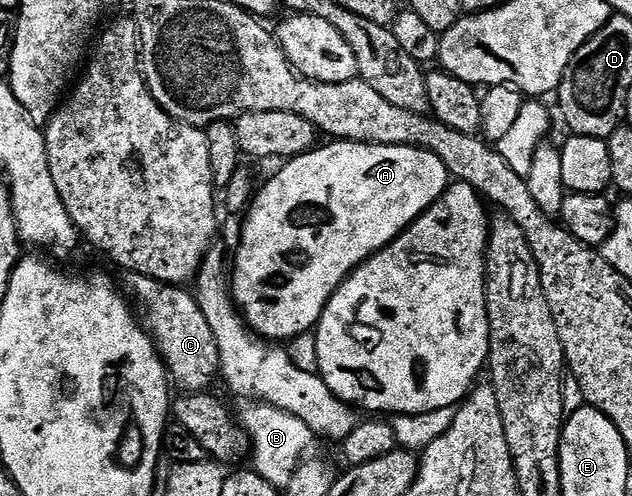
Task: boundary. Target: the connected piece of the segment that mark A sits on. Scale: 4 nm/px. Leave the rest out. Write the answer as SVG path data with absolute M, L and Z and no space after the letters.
M335 140L320 143L311 149L310 152L302 152L300 156L290 157L287 164L263 189L254 193L249 207L246 209L243 219L243 233L240 244L233 252L233 267L230 269L231 297L235 307L242 313L247 328L256 335L270 342L290 342L303 332L310 332L318 325L327 309L328 302L333 294L343 285L344 280L367 259L379 252L387 244L394 242L403 231L415 221L415 219L449 187L449 173L445 162L437 154L433 154L428 148L414 148L408 144L360 144L358 140Z

